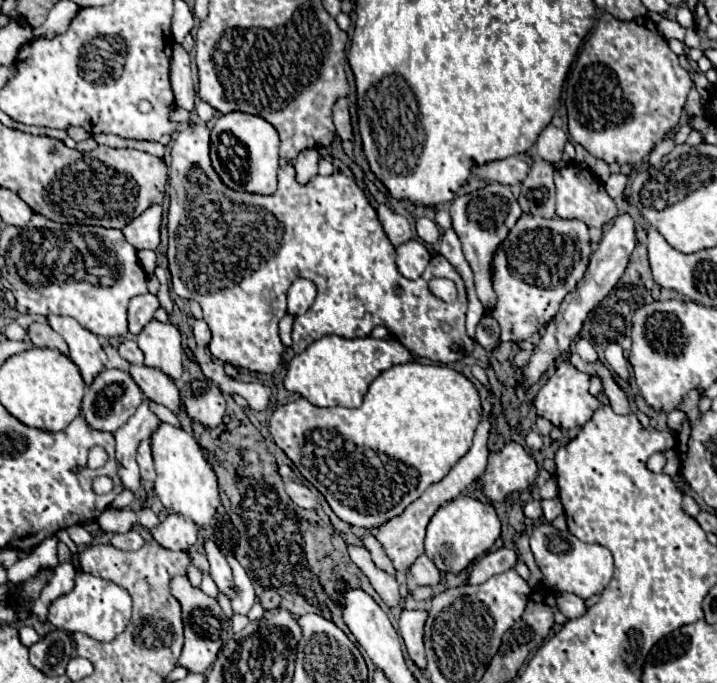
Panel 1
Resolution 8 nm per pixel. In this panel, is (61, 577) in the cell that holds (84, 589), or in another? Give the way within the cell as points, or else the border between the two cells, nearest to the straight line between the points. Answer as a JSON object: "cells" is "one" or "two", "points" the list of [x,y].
{"cells":"two","points":[[47,617],[49,616],[50,605],[58,597],[72,592],[78,571]]}

